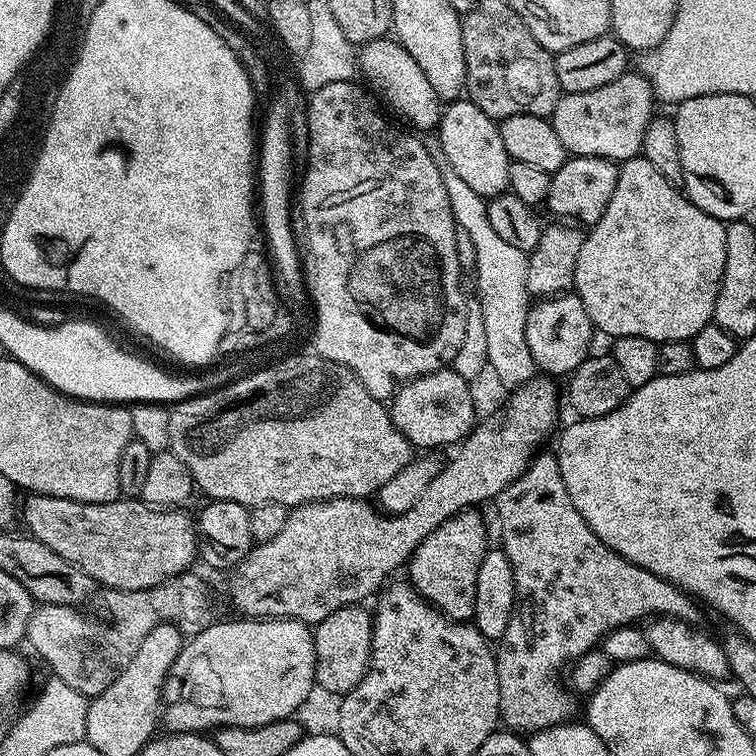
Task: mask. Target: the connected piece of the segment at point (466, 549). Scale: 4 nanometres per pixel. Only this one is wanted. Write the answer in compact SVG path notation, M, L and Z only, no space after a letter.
M463 510L438 525L412 552L407 579L416 593L452 620L468 622L474 614L478 566L490 550L488 528L476 510Z

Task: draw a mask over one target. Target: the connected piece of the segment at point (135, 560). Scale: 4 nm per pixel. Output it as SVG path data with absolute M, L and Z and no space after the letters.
M39 494L25 495L22 500L22 524L26 527L27 535L34 537L38 542L42 542L46 546L50 546L50 550L54 550L54 554L58 554L66 562L70 562L75 568L80 568L86 574L90 574L90 578L95 580L97 585L103 586L108 590L117 592L137 592L138 590L146 590L158 586L162 582L166 582L175 576L181 576L193 567L192 559L195 561L198 556L198 537L196 534L196 525L193 517L187 516L184 510L165 510L157 508L151 504L144 503L139 498L117 498L106 502L105 504L83 504L77 500L67 500L66 498L58 498L57 496L41 496Z

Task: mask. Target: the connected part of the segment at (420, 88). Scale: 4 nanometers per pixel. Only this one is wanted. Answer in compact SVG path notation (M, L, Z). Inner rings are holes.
M381 38L363 45L358 52L358 72L360 76L364 75L363 83L379 97L382 104L384 99L383 107L389 113L397 112L405 120L403 121L405 125L413 124L408 126L415 129L417 133L425 134L424 132L430 131L431 128L433 131L439 125L442 111L440 96L434 94L434 86L430 86L418 62L414 62L414 58L410 58L407 50L395 39Z

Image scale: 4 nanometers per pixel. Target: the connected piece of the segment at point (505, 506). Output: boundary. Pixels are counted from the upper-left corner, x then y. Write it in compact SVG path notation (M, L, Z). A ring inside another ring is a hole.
M555 455L533 456L527 470L495 498L494 506L500 519L502 550L506 558L510 558L510 566L514 570L518 601L512 611L510 626L506 626L506 634L499 641L495 653L500 718L505 729L517 734L531 734L569 723L575 717L572 715L576 712L577 697L556 681L560 676L560 667L593 651L612 629L627 628L657 616L669 616L687 624L701 623L700 606L688 593L676 588L670 581L650 574L650 570L622 558L601 542L590 526L586 526L586 518L574 510L574 502L570 502L570 494L566 494L566 482L562 482L562 470Z

